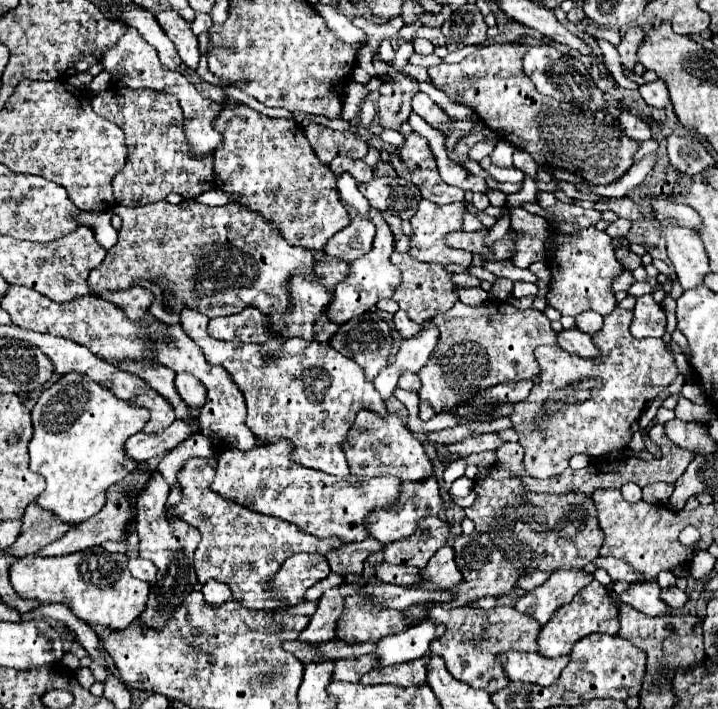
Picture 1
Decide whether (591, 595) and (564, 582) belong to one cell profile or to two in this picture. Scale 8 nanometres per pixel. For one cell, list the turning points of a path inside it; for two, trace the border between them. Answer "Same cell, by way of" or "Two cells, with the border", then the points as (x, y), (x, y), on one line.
Two cells, with the border (541, 627), (548, 623), (548, 620), (552, 618), (558, 608), (572, 602), (578, 592), (581, 592), (592, 580), (595, 580)

